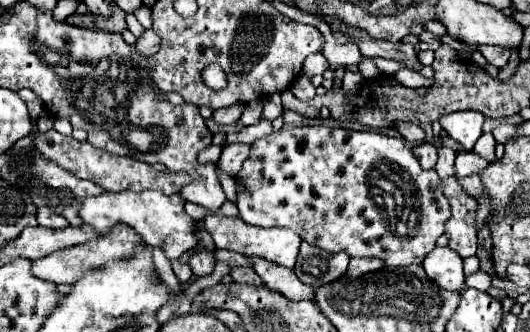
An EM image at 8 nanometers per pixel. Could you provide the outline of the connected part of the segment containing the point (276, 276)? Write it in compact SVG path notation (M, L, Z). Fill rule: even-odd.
M246 256L246 258L250 260L252 268L256 270L256 274L264 280L268 288L284 294L290 300L312 300L314 298L312 286L302 284L298 276L294 274L294 270L278 266L264 258L256 258L256 256Z

